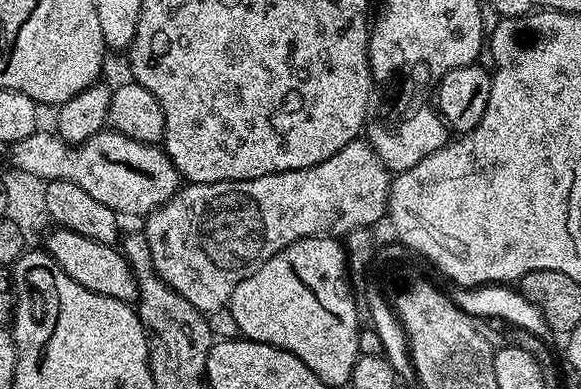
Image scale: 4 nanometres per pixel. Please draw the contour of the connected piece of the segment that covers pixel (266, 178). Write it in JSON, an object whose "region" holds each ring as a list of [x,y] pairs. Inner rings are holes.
{"region":[[[359,139],[336,151],[332,159],[324,159],[324,163],[307,169],[269,173],[243,181],[183,184],[172,199],[144,217],[154,272],[176,291],[176,295],[184,295],[201,313],[209,315],[217,309],[225,309],[230,304],[232,291],[236,291],[236,283],[248,279],[248,275],[272,259],[276,251],[302,237],[345,235],[353,229],[374,227],[381,217],[383,220],[387,216],[391,180],[391,170],[374,154],[369,140]]]}

